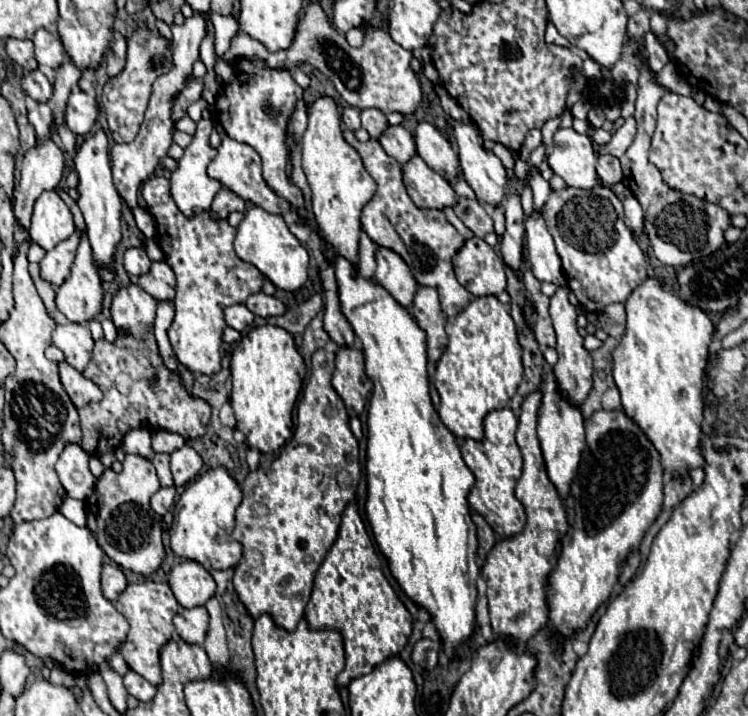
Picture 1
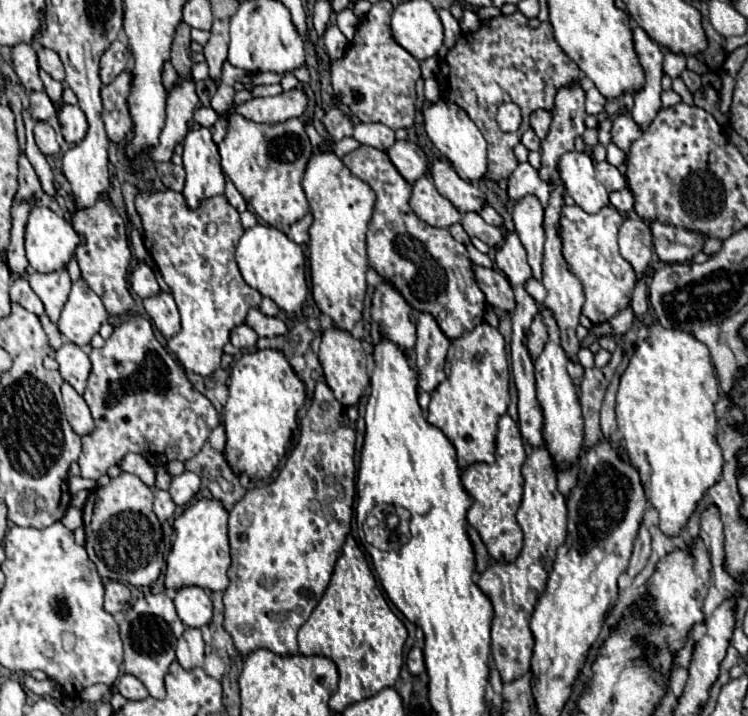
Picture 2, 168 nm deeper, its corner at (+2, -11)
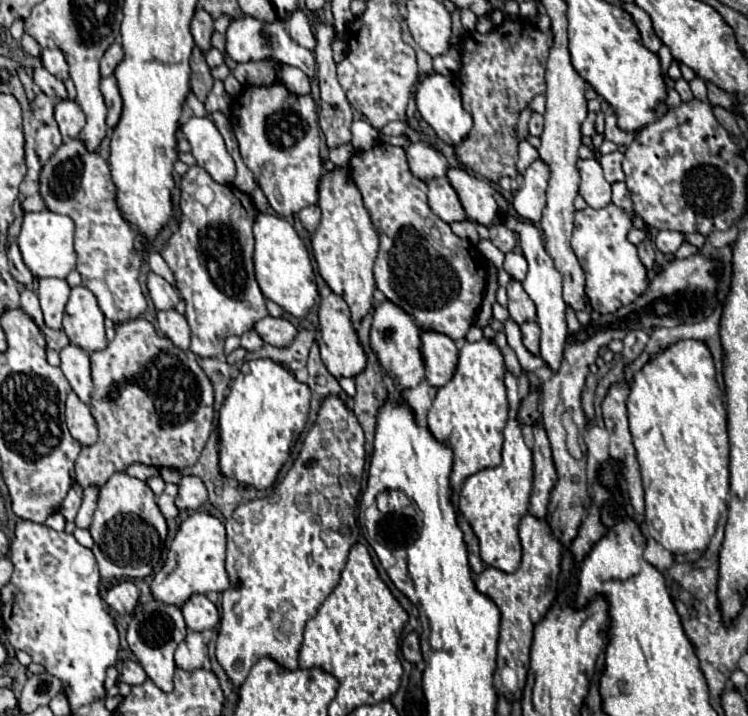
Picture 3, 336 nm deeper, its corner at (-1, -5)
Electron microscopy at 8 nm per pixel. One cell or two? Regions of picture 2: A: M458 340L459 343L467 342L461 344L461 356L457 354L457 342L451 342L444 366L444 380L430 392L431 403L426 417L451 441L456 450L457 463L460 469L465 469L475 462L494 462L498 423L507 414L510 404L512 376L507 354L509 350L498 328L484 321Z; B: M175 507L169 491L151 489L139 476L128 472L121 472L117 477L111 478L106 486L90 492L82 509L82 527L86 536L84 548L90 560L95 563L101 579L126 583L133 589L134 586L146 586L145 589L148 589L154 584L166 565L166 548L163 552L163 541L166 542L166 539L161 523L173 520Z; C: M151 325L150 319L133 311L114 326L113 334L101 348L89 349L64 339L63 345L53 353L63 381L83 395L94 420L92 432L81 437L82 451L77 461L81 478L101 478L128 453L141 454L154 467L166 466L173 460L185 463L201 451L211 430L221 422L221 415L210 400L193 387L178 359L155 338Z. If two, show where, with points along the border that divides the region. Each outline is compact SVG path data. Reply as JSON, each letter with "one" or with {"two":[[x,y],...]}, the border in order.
{"A":"one","B":{"two":[[155,490],[153,492],[152,511],[160,523]]},"C":{"two":[[89,349],[88,358],[91,369],[83,394]]}}

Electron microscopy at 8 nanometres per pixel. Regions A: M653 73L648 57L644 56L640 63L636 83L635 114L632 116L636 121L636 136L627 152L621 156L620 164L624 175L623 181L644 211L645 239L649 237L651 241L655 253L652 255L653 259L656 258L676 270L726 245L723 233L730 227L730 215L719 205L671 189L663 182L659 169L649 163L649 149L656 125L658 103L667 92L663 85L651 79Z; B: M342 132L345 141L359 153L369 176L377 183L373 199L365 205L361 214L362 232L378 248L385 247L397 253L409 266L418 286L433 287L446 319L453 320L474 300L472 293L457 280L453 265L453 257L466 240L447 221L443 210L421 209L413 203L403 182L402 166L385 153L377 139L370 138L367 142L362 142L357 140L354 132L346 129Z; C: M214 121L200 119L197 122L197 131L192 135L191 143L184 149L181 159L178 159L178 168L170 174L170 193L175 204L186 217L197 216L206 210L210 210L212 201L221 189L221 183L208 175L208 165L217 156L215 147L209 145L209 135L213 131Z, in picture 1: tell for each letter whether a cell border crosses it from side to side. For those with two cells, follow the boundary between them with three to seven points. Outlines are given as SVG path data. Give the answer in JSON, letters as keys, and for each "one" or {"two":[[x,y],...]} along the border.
{"A":"one","B":"one","C":"one"}

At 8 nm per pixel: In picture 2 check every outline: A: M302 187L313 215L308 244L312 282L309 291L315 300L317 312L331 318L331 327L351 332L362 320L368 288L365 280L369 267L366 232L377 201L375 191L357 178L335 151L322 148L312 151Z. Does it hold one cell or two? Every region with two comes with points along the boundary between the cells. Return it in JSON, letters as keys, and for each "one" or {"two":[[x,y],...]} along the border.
{"A":"one"}

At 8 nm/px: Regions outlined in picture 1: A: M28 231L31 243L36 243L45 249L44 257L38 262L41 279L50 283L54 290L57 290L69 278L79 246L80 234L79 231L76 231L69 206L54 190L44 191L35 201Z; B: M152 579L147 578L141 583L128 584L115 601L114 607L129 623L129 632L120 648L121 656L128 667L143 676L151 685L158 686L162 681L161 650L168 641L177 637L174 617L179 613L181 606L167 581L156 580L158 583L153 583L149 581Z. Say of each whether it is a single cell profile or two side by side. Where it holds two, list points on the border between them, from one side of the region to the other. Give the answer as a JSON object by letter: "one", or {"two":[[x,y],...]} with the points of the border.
{"A":{"two":[[76,232],[60,242],[45,252]]},"B":"one"}

